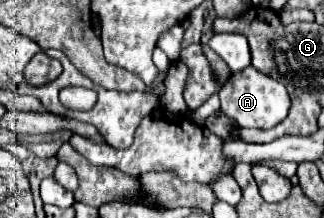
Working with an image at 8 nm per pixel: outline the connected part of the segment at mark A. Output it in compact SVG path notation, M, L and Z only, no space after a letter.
M245 67L237 73L231 73L231 77L225 81L225 85L219 91L221 99L221 113L225 113L229 119L233 119L239 127L257 127L257 129L271 129L279 125L291 107L289 93L283 83L275 81L269 75L263 75L255 67Z

